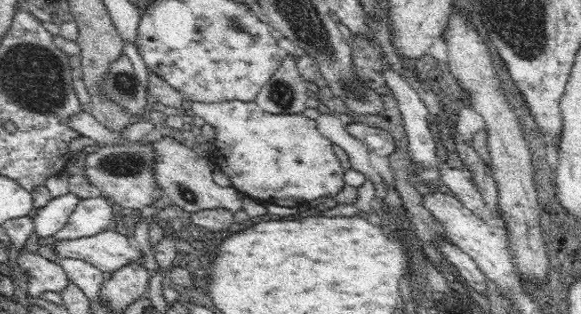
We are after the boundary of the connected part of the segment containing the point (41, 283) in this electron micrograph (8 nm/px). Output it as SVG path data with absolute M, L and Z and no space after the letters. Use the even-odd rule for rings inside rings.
M23 252L19 267L29 274L27 287L31 296L39 297L44 292L61 292L69 286L70 278L58 261L50 261L40 255Z

